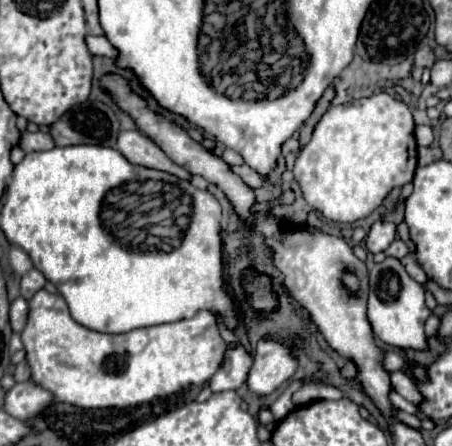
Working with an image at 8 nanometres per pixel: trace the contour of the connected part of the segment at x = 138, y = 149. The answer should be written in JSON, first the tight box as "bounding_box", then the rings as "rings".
{"bounding_box":[115,131,191,179],"rings":[[[121,131],[115,147],[133,165],[143,165],[143,167],[167,171],[171,175],[177,175],[179,179],[189,179],[191,177],[189,171],[185,171],[183,167],[171,163],[171,159],[167,159],[167,155],[159,147],[155,147],[155,143],[151,143],[151,139],[147,139],[139,131]]]}

